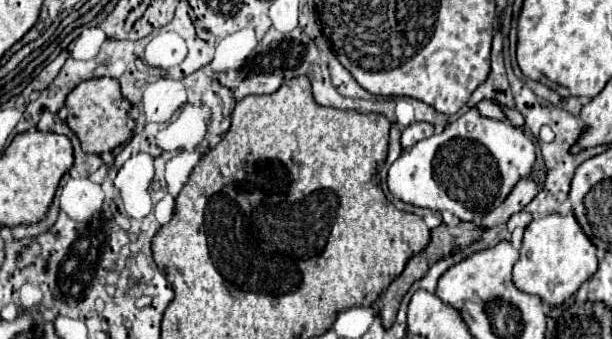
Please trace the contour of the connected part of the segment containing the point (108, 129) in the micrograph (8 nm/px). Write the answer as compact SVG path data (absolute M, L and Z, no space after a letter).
M100 77L100 79L88 79L82 81L68 97L66 97L66 123L68 127L76 133L76 137L82 143L84 153L104 153L120 147L130 139L130 129L128 129L128 113L120 109L122 103L122 93L120 93L120 83L110 77Z

